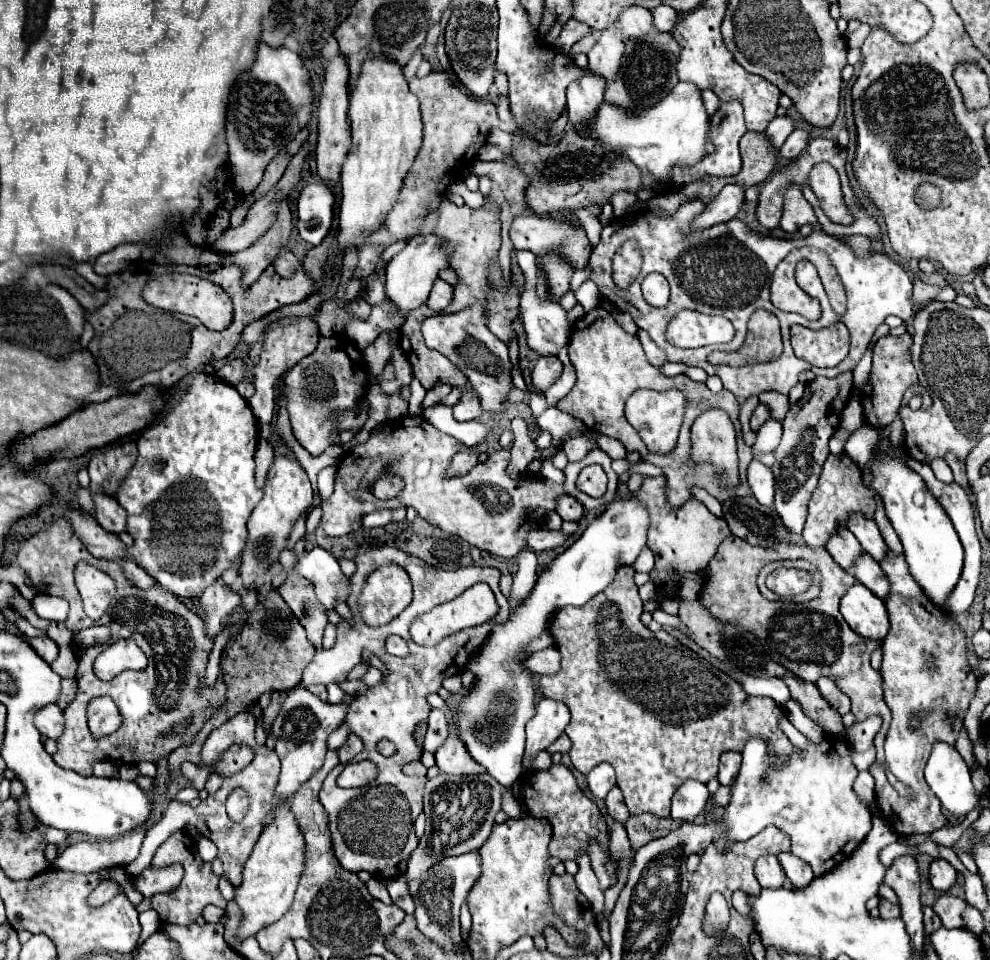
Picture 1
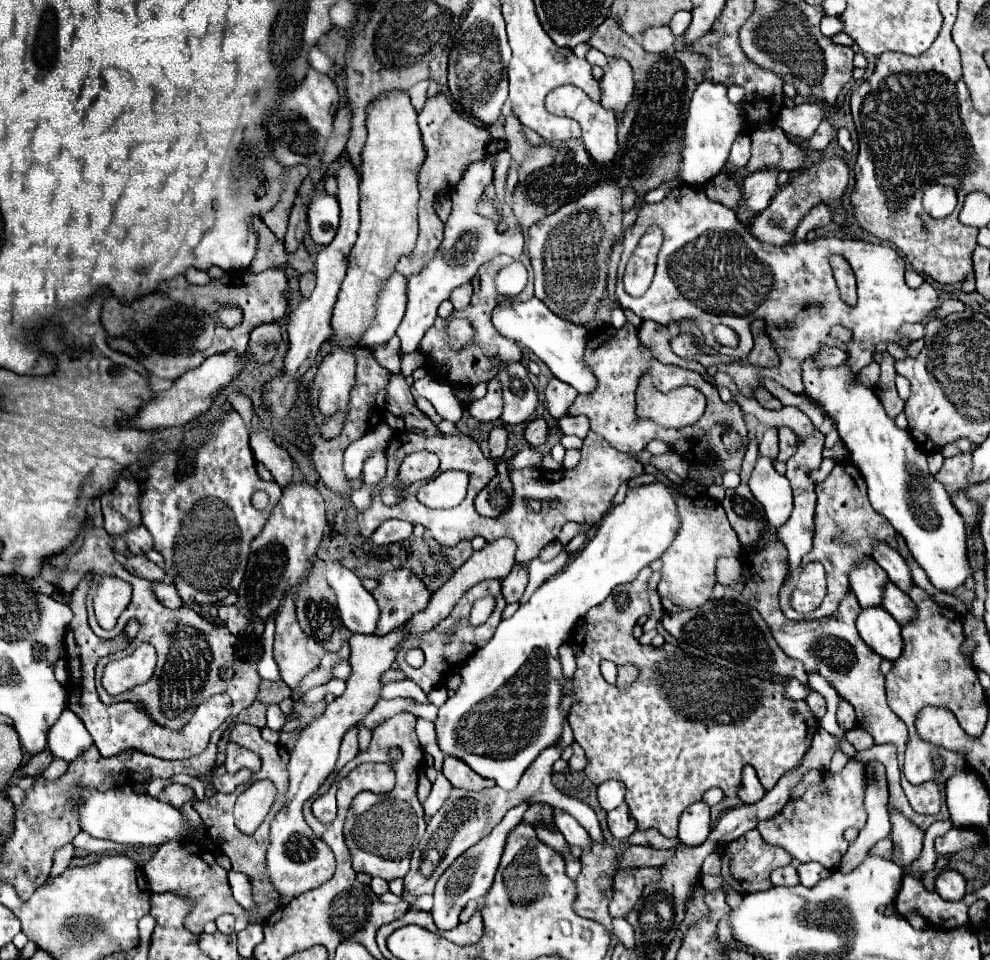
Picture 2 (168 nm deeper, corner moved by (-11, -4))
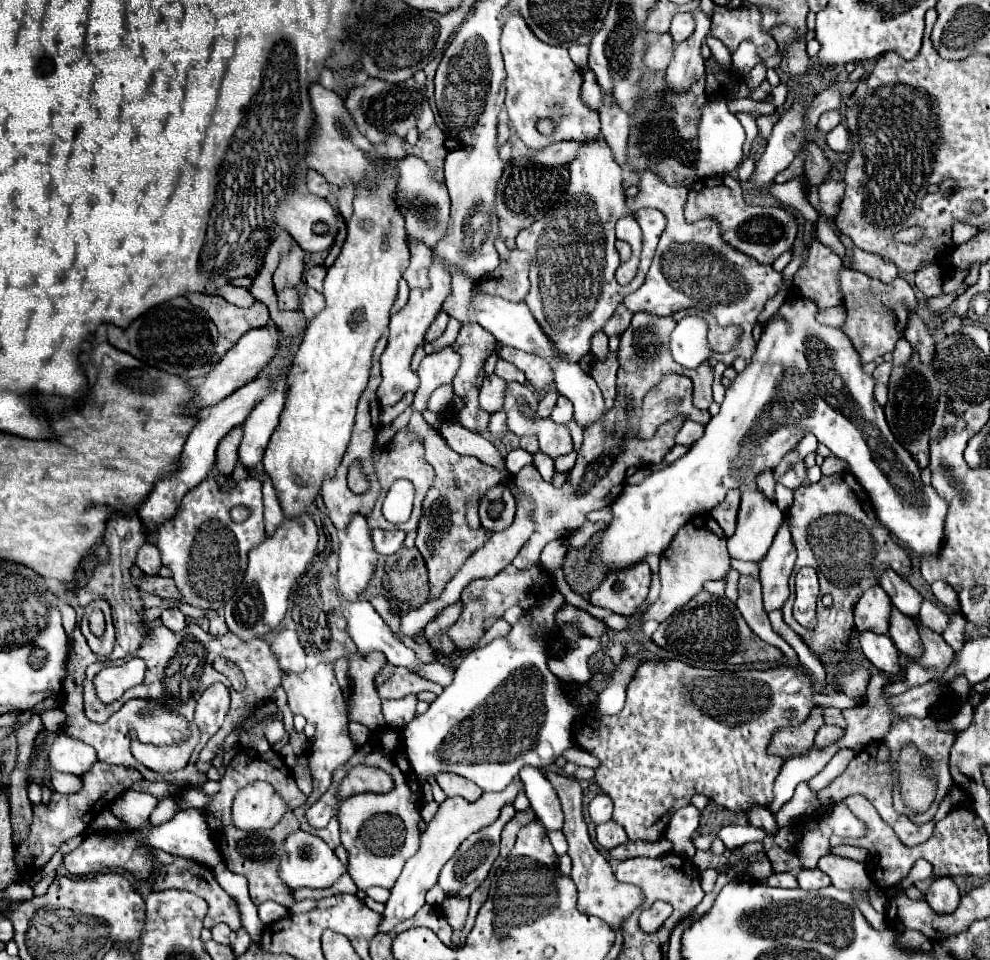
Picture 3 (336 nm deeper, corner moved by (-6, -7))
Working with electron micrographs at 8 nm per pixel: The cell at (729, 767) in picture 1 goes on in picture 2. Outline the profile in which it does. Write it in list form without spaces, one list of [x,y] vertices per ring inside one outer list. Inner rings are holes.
[[[745,766],[741,772],[741,788],[739,788],[739,798],[743,804],[753,804],[759,802],[765,796],[765,788],[761,786],[753,766]]]

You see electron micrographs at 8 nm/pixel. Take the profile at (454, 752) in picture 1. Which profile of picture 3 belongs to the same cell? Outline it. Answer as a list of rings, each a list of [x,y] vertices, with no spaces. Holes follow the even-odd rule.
[[[440,773],[436,775],[436,781],[448,797],[464,797],[466,801],[476,801],[482,795],[482,789],[476,783],[454,773]]]

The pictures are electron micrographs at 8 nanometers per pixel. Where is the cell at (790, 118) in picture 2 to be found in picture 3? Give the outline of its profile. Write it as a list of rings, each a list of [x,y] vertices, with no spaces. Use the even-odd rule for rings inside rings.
[[[832,85],[832,89],[824,89],[806,109],[806,121],[810,125],[816,125],[818,123],[818,117],[824,113],[824,111],[830,111],[830,109],[838,109],[842,105],[842,93],[840,89],[836,89],[836,85]]]

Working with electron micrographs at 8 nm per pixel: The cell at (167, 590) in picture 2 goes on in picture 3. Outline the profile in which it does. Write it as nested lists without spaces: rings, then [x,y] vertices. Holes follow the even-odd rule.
[[[172,607],[172,609],[164,609],[160,615],[162,623],[170,629],[170,631],[182,631],[186,627],[186,617],[182,615],[180,609]]]

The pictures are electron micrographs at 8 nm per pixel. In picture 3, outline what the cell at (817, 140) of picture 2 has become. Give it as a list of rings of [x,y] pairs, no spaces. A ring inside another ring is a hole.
[[[838,109],[826,111],[826,113],[822,113],[822,117],[820,117],[820,121],[818,121],[818,129],[824,131],[824,133],[828,133],[828,131],[832,131],[840,121],[842,121],[842,115],[840,115]]]

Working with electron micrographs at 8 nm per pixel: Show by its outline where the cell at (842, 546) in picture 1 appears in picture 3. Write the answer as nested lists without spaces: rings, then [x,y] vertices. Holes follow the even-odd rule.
[[[874,585],[864,591],[860,601],[854,607],[856,631],[874,631],[880,635],[888,635],[890,627],[890,599],[880,585]]]

